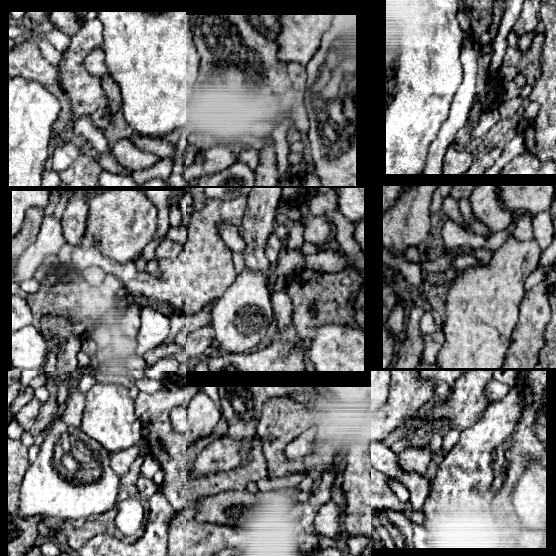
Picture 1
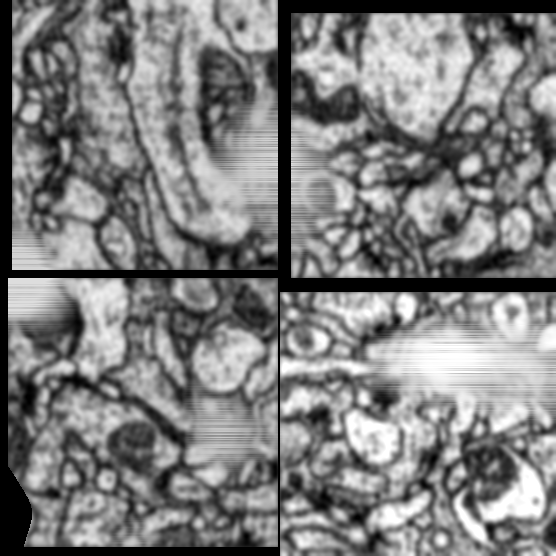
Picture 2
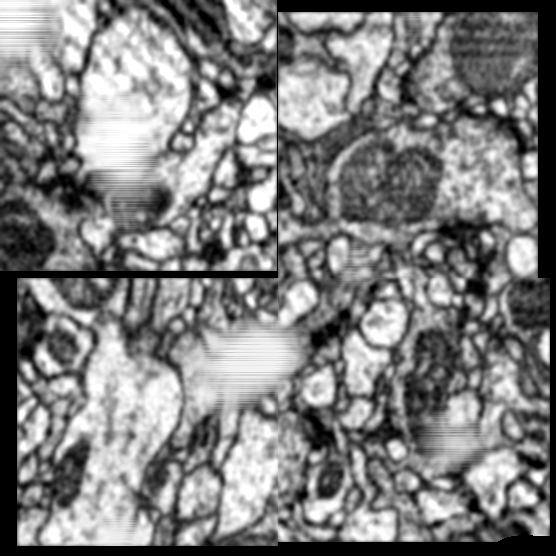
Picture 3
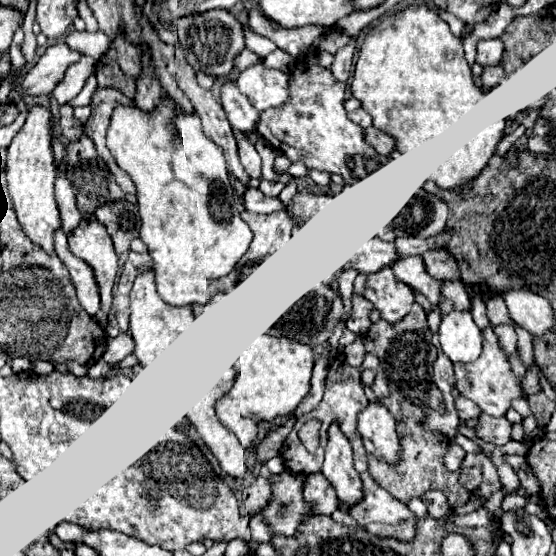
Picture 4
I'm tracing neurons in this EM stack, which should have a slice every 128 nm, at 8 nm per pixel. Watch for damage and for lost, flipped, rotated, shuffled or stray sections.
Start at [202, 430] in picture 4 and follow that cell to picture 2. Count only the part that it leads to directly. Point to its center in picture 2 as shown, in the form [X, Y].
[189, 284]

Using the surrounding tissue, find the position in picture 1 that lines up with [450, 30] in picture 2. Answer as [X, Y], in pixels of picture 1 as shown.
[121, 42]

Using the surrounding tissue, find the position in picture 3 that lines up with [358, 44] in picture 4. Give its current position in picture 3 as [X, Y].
[187, 59]

